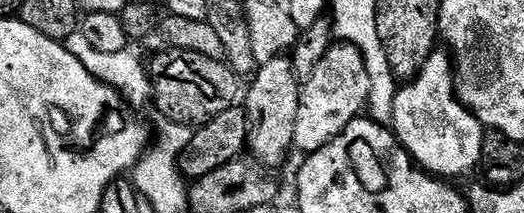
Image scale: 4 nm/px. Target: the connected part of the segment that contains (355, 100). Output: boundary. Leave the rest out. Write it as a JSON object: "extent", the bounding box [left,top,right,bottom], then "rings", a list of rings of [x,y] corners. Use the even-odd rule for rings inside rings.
{"extent":[294,42,371,151],"rings":[[[336,42],[321,57],[317,69],[302,84],[299,92],[294,150],[319,151],[333,141],[349,124],[364,114],[371,92],[371,78],[363,53],[352,43]]]}

